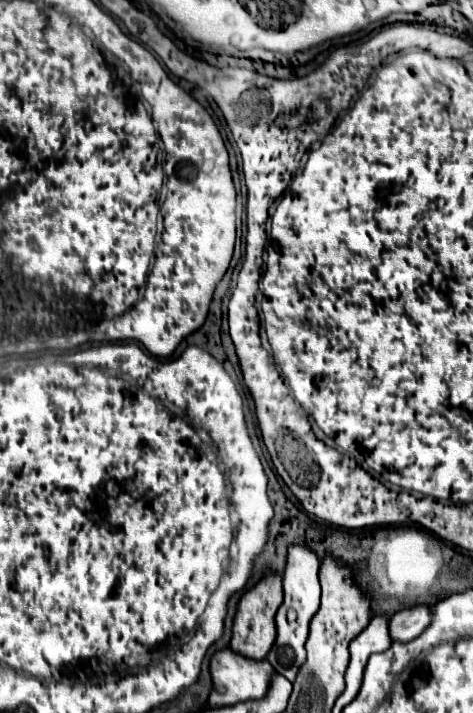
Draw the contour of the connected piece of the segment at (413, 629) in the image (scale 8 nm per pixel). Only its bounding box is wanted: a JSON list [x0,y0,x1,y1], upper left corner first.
[390,605,432,641]

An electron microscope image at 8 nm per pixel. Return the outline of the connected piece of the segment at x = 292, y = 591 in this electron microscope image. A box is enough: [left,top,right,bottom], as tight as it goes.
[268,543,320,681]

